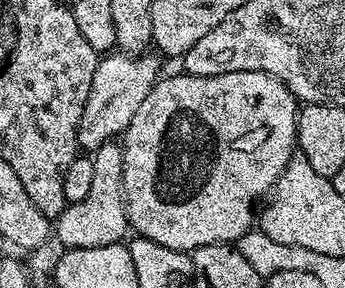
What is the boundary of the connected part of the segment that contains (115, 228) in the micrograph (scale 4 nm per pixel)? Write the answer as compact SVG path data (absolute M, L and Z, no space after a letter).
M113 140L102 144L95 150L91 155L92 163L94 164L94 177L92 181L92 186L90 188L89 194L83 198L83 200L78 200L77 202L70 202L65 206L63 212L61 212L57 218L54 220L54 238L55 241L61 242L61 247L77 250L78 248L102 248L106 244L114 244L115 242L124 242L126 236L124 233L129 233L130 227L128 224L128 217L126 216L126 208L124 207L124 185L122 184L122 168L124 167L124 148L119 141Z

